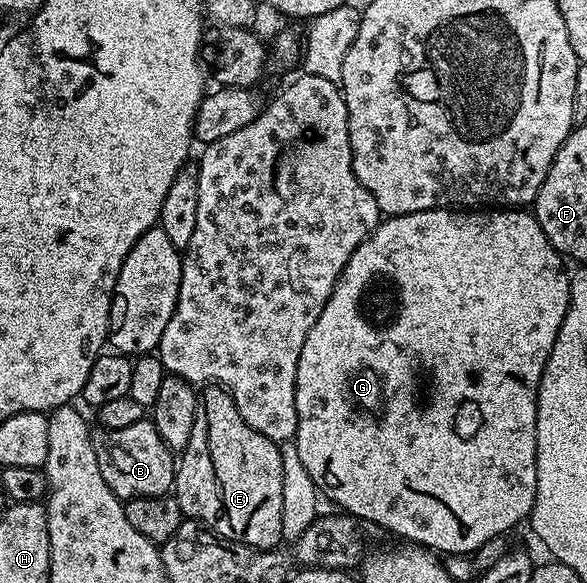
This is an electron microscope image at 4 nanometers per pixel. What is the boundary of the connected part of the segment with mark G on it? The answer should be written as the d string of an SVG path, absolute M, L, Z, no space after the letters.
M513 206L513 207L510 207L510 208L509 208L509 209L508 209L508 210L450 210L450 209L448 209L448 208L432 208L432 209L431 209L431 210L423 210L423 211L422 211L422 212L416 212L416 213L415 213L415 214L403 214L403 215L402 215L402 216L391 216L391 217L388 217L388 218L385 218L385 219L382 219L382 221L381 221L381 223L380 223L380 224L378 224L378 225L377 225L377 228L376 228L376 229L375 229L375 231L374 231L374 232L373 232L373 233L372 233L372 234L371 234L371 235L370 235L370 236L368 236L368 237L367 237L367 239L365 239L365 241L363 241L363 243L361 243L361 244L360 244L360 246L359 246L359 247L358 247L358 248L357 248L357 249L356 249L356 250L355 250L355 254L351 254L351 258L350 258L350 259L349 259L349 261L348 261L348 262L347 262L347 266L343 266L343 274L339 274L339 278L338 278L338 279L337 279L337 281L336 281L336 282L335 282L335 290L334 290L334 291L333 291L333 293L332 293L332 294L331 294L331 298L327 298L327 306L323 306L323 314L319 314L319 318L318 318L318 319L317 319L317 321L316 321L316 322L315 322L315 326L311 326L311 334L307 334L307 342L303 342L303 354L299 354L299 370L298 370L298 371L297 371L297 381L296 381L296 382L295 382L295 410L296 410L296 411L297 411L297 434L296 434L296 437L295 437L295 443L296 443L296 445L297 445L297 449L298 449L298 450L299 450L299 459L301 459L301 460L302 460L302 462L303 462L303 466L307 466L307 474L311 474L311 482L315 482L315 486L316 486L316 487L317 487L317 491L318 491L318 493L320 493L320 495L321 495L321 496L322 496L322 497L324 497L324 499L325 499L325 496L326 496L326 498L327 498L327 499L329 499L329 500L334 500L334 502L335 502L335 503L337 503L337 504L338 504L338 506L339 506L339 507L341 507L341 508L338 508L338 509L340 509L340 511L341 511L341 512L342 512L342 513L345 513L345 514L348 514L348 515L351 515L351 516L356 516L356 517L357 517L357 519L358 519L358 520L360 520L360 521L362 521L362 522L364 522L364 523L365 523L365 524L366 524L366 525L369 525L369 524L378 524L378 526L379 526L379 527L381 527L381 528L386 528L386 530L387 530L387 531L389 531L389 532L394 532L394 534L395 534L395 535L397 535L397 536L402 536L402 538L403 538L403 539L402 539L402 541L405 541L405 542L408 542L408 543L410 543L410 544L419 544L419 545L421 545L421 547L422 547L422 548L427 548L427 549L430 549L430 550L432 550L432 551L433 551L433 552L434 552L434 553L437 553L437 554L472 554L472 553L474 553L474 552L476 552L476 551L477 551L477 548L478 548L478 547L479 547L479 546L483 546L483 542L491 542L491 538L495 538L495 537L496 537L496 536L505 536L505 535L506 535L506 534L509 534L509 531L511 531L511 530L512 530L512 528L513 528L513 527L515 527L515 526L516 526L516 524L517 524L517 523L519 523L519 522L520 522L520 520L521 520L521 523L522 523L522 521L524 521L524 520L525 520L525 519L526 519L526 517L528 517L528 515L529 515L529 513L530 513L530 512L532 512L532 510L533 510L533 503L534 503L534 502L535 502L535 498L536 498L536 497L537 497L537 391L538 391L538 390L539 390L539 386L540 386L540 385L541 385L541 379L542 379L542 378L543 378L543 370L544 370L544 369L545 369L545 367L546 367L546 366L547 366L547 358L548 358L548 357L549 357L549 355L550 355L550 354L551 354L551 346L555 346L555 338L556 338L556 337L557 337L557 335L558 335L558 334L559 334L559 326L560 326L560 325L561 325L561 323L562 323L562 322L563 322L563 318L564 318L564 317L565 317L565 315L566 315L566 314L567 314L567 310L568 310L568 309L569 309L569 281L570 281L570 279L571 279L571 276L570 276L570 273L569 273L569 272L568 272L568 271L567 271L567 272L566 272L566 273L565 273L565 268L564 268L564 266L563 266L563 265L561 265L561 263L563 263L563 257L562 257L562 255L561 255L561 253L559 253L559 252L557 252L557 251L555 251L555 249L553 249L553 247L552 247L552 246L551 246L551 242L547 242L547 234L543 234L543 230L542 230L542 229L541 229L541 227L540 227L540 226L539 226L539 222L538 222L538 221L537 221L537 220L536 220L536 218L534 218L534 217L533 217L533 213L532 213L532 211L529 211L529 210L522 210L522 209L521 209L521 208L520 208L520 207L517 207L517 206Z

